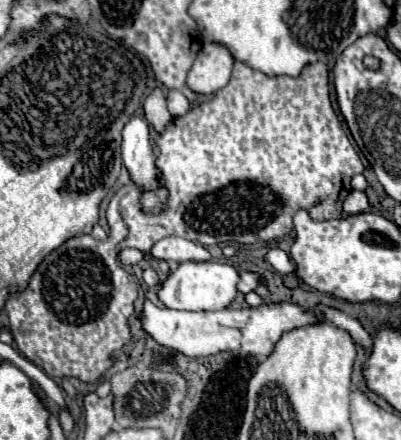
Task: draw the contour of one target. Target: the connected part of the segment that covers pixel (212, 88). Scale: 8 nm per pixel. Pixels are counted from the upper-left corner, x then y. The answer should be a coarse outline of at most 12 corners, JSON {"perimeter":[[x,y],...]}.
{"perimeter":[[204,42],[188,88],[214,94],[230,80],[234,56]]}

